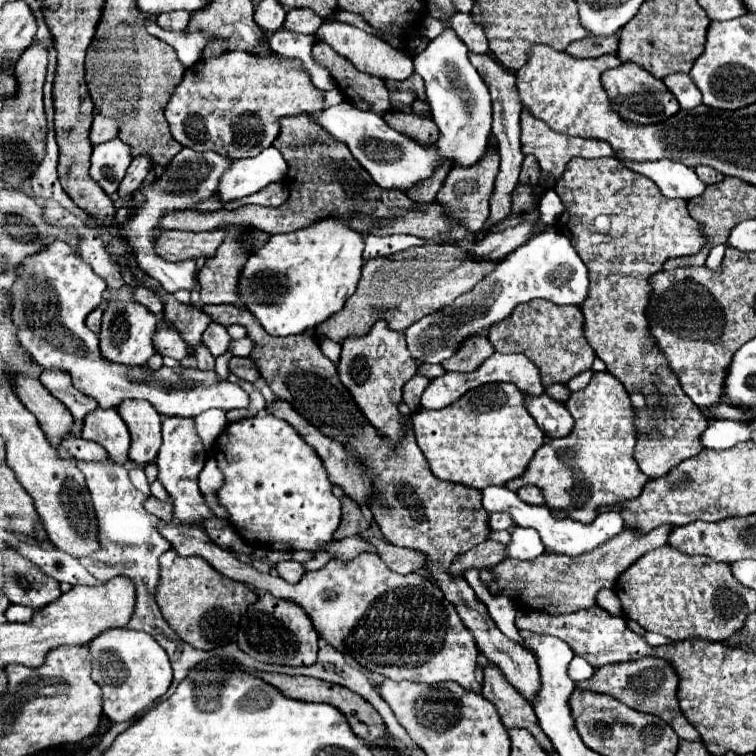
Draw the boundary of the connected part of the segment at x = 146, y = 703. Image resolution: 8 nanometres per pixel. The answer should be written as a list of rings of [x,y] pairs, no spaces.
[[[113,627],[97,635],[89,647],[91,677],[103,691],[103,713],[115,721],[131,721],[153,705],[171,685],[171,665],[165,649],[145,631]]]

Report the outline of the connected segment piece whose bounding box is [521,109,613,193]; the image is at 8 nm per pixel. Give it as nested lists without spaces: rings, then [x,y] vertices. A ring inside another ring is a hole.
[[[523,109],[521,113],[521,149],[525,155],[535,155],[539,165],[541,165],[541,181],[537,185],[537,191],[543,193],[545,191],[545,179],[553,177],[559,179],[565,165],[573,159],[573,157],[585,157],[585,159],[593,159],[593,157],[611,157],[613,149],[607,147],[605,141],[595,141],[595,139],[581,139],[581,137],[571,137],[571,135],[563,135],[563,133],[555,133],[547,127],[547,123],[541,123],[539,119],[535,119],[527,109]]]

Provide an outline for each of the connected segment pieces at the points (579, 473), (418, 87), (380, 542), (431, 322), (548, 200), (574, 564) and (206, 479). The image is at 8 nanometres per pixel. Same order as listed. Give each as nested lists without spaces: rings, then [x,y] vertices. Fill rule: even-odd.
[[[611,373],[593,375],[585,389],[571,393],[565,407],[575,419],[573,431],[563,439],[551,439],[539,447],[525,475],[509,481],[507,487],[535,485],[541,489],[549,509],[563,511],[573,521],[591,523],[601,507],[615,507],[639,497],[649,481],[633,457],[637,443],[635,411],[627,389]]]
[[[413,73],[411,77],[407,77],[405,81],[385,81],[387,87],[395,87],[397,91],[415,91],[417,99],[427,103],[427,97],[425,97],[425,83],[423,83],[423,77]]]
[[[371,537],[367,541],[377,549],[383,563],[395,573],[407,575],[407,573],[415,573],[419,569],[425,569],[425,565],[427,565],[427,557],[415,549],[397,547],[393,543],[389,543],[385,539],[377,539],[377,537]]]
[[[547,227],[545,231],[535,233],[523,247],[503,257],[493,273],[489,273],[471,291],[457,297],[455,303],[407,327],[405,335],[409,353],[413,359],[423,363],[441,363],[457,351],[461,341],[471,335],[485,335],[493,323],[509,317],[515,305],[537,297],[549,299],[557,305],[581,305],[587,297],[587,289],[587,267],[575,253],[573,245],[555,227]]]
[[[547,189],[541,199],[539,199],[539,205],[537,205],[539,213],[541,213],[541,223],[547,223],[547,225],[553,225],[561,211],[563,211],[563,205],[561,205],[561,199],[557,197],[557,193],[553,189]]]
[[[659,525],[649,533],[641,533],[639,529],[625,529],[623,535],[609,539],[603,547],[581,557],[543,553],[533,561],[505,559],[493,569],[495,579],[489,583],[489,591],[491,595],[509,595],[519,609],[537,609],[541,607],[541,601],[537,601],[537,597],[551,597],[551,605],[545,607],[545,611],[551,615],[581,611],[595,605],[597,591],[601,587],[613,587],[617,577],[625,569],[629,569],[631,563],[635,563],[641,555],[657,547],[663,547],[667,543],[669,533],[671,527],[667,525]]]
[[[211,457],[211,459],[205,463],[205,467],[203,467],[201,475],[199,475],[199,489],[201,489],[201,495],[203,495],[205,503],[207,503],[207,507],[209,507],[217,517],[227,519],[227,513],[223,513],[223,507],[217,503],[217,497],[215,497],[215,491],[221,487],[221,483],[223,483],[223,475],[221,475],[221,471],[219,471],[215,459]]]

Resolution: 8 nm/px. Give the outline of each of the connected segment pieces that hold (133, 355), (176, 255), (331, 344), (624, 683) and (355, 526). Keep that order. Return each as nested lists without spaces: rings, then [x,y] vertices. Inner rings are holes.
[[[123,285],[107,293],[107,309],[103,311],[103,325],[99,333],[101,353],[105,359],[123,363],[123,365],[145,365],[147,359],[155,353],[153,335],[159,329],[159,319],[151,311],[135,301],[133,285]]]
[[[213,229],[213,231],[163,231],[157,239],[157,253],[165,261],[197,261],[199,257],[211,259],[215,251],[229,235],[227,229]]]
[[[325,339],[325,341],[321,341],[321,351],[323,351],[333,363],[337,363],[337,361],[339,361],[339,355],[341,355],[341,345],[335,343],[335,341]]]
[[[643,657],[643,659],[635,659],[635,661],[625,661],[625,663],[613,663],[613,665],[605,665],[599,667],[593,675],[593,679],[581,681],[577,683],[577,687],[581,689],[589,689],[589,691],[597,691],[597,693],[605,693],[611,695],[619,701],[623,701],[625,705],[643,711],[643,713],[651,713],[661,717],[665,723],[669,723],[675,733],[681,739],[693,741],[699,737],[697,729],[681,715],[679,709],[679,699],[677,699],[677,687],[679,687],[679,677],[675,667],[659,657]]]
[[[333,487],[333,493],[339,497],[341,507],[343,507],[341,525],[339,525],[339,529],[335,531],[335,535],[333,535],[335,539],[355,537],[355,535],[359,535],[359,533],[363,533],[365,529],[371,527],[371,521],[363,515],[361,507],[359,507],[353,499],[349,499],[341,487]]]

